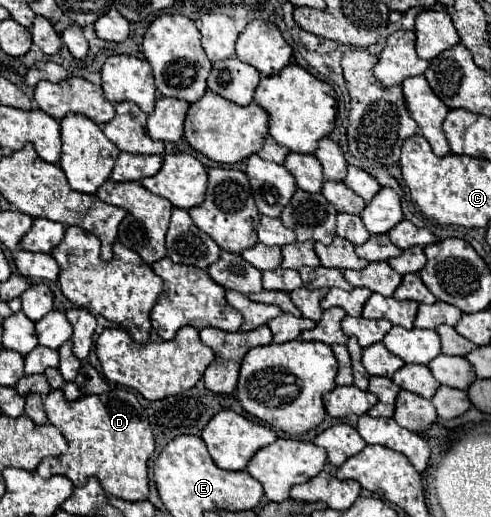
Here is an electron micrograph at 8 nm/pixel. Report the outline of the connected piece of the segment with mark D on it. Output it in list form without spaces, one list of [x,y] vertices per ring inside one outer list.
[[[53,389],[45,397],[45,413],[49,423],[59,427],[67,439],[69,451],[57,459],[55,467],[53,461],[41,461],[37,467],[41,477],[65,475],[75,487],[85,485],[89,477],[97,477],[107,495],[123,501],[147,499],[147,459],[155,449],[155,439],[147,413],[133,391],[113,389],[103,395],[85,395],[77,401],[67,401],[61,389]]]

